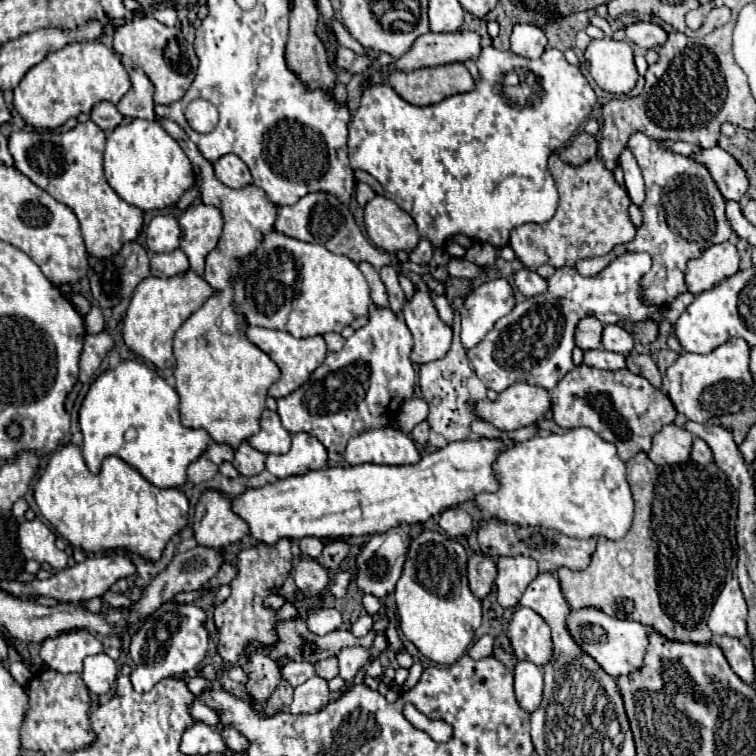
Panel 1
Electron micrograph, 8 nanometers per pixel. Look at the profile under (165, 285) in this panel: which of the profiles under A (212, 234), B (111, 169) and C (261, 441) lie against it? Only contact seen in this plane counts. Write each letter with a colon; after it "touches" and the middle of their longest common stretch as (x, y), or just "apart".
A: touches (196, 272)
B: apart
C: apart

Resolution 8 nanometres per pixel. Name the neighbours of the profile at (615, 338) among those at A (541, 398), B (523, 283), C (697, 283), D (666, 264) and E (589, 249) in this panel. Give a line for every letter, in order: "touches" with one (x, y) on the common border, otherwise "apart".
A: apart
B: apart
C: apart
D: apart
E: apart

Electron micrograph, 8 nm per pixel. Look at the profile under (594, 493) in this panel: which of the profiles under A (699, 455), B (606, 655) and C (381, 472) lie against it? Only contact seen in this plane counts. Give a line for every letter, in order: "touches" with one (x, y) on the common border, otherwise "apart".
A: apart
B: apart
C: touches (494, 474)

